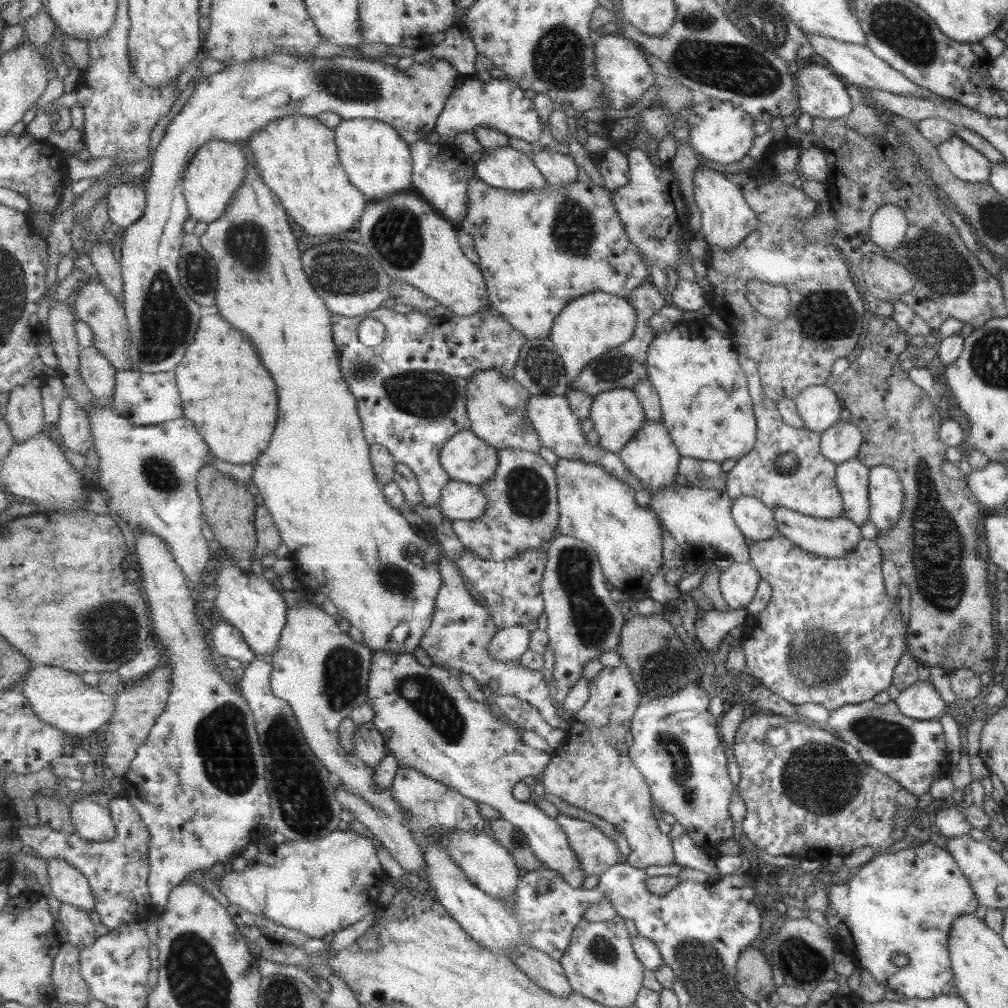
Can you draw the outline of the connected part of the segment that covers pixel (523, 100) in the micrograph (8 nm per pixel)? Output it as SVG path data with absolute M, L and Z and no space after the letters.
M510 76L504 79L492 78L488 82L463 78L440 117L437 132L441 137L455 140L460 133L475 133L482 126L492 126L503 134L533 145L538 145L542 134L546 134L548 130L548 123L544 123L542 114L536 108L535 99L528 98L524 89Z

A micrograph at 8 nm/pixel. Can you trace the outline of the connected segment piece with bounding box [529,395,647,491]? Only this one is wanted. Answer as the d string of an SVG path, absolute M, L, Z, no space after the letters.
M532 395L529 414L532 422L534 422L534 426L539 431L539 435L543 438L545 446L550 448L558 457L570 460L585 460L604 465L606 470L611 471L612 474L623 479L630 486L635 487L637 491L647 490L642 479L638 478L629 469L629 466L623 461L619 453L608 450L600 441L596 445L588 443L588 438L584 436L583 420L579 416L576 416L571 402L566 395Z

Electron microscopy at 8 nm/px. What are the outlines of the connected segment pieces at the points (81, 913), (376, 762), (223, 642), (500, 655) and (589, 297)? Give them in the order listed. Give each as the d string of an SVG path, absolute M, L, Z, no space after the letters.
M62 903L60 905L60 919L69 931L70 942L80 950L94 946L100 938L96 930L96 922L90 918L90 913L77 906Z
M374 722L361 726L355 738L355 752L370 766L378 768L389 755L387 738Z
M217 617L219 623L213 632L212 647L216 654L223 655L237 659L246 664L253 663L259 656L250 647L246 636L238 628L232 626L231 623L226 622L224 619Z
M512 626L502 629L492 641L490 654L500 661L521 660L531 650L532 633L524 626Z
M598 291L578 297L563 310L555 320L551 339L566 358L568 374L575 381L584 374L592 361L631 341L638 328L639 310L627 297Z

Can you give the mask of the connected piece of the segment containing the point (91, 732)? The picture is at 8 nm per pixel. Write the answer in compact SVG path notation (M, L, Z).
M34 664L22 682L22 691L33 702L34 710L44 722L67 732L70 736L95 738L96 730L104 729L115 717L117 699L84 682L82 674L59 667Z

